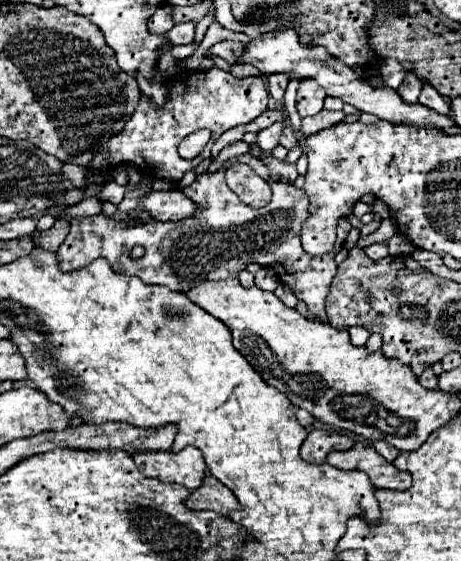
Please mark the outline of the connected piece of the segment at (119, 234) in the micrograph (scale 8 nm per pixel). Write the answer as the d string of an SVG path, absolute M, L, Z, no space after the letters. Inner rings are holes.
M226 163L220 171L216 171L212 175L210 173L202 173L202 175L196 177L196 181L192 185L188 185L188 187L182 189L198 205L196 215L190 217L190 219L186 219L186 221L156 223L154 219L150 219L150 221L132 221L132 225L124 225L122 221L116 221L116 219L106 217L106 215L94 215L94 217L74 219L68 237L64 239L64 243L60 245L60 249L56 253L60 269L62 271L76 271L76 269L82 269L84 265L90 265L94 259L104 257L116 273L136 275L146 285L166 285L172 291L182 291L184 293L192 285L200 283L200 279L204 279L204 281L222 281L222 279L238 275L250 263L258 263L260 267L272 267L272 269L276 269L278 271L276 273L278 279L282 283L286 283L300 301L306 303L306 307L310 309L312 317L316 317L322 323L328 323L328 317L324 313L324 301L326 301L330 283L332 283L332 279L336 275L334 255L342 249L342 245L344 245L344 241L346 241L352 225L348 223L348 219L340 219L338 239L336 239L334 251L326 253L326 255L312 257L300 245L300 227L302 227L304 219L308 217L308 197L304 195L304 191L296 189L292 183L272 181L270 187L272 187L274 197L272 197L270 205L262 207L262 209L254 209L254 207L248 207L246 203L242 203L238 199L238 195L226 185L224 173L226 173L228 167L230 167L230 163ZM134 245L142 245L146 249L146 253L144 253L142 259L132 259L130 257L130 251L132 251Z

